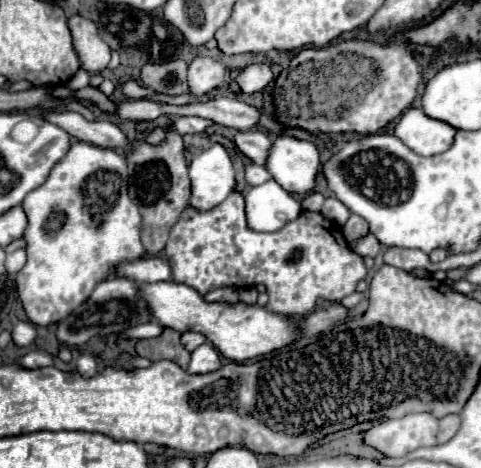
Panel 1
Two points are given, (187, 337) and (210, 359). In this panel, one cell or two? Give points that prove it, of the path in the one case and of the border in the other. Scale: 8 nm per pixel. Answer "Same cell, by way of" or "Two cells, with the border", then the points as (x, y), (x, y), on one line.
Two cells, with the border (191, 353), (194, 350), (196, 350), (196, 348), (199, 348), (202, 344), (204, 344), (204, 342), (207, 341)

